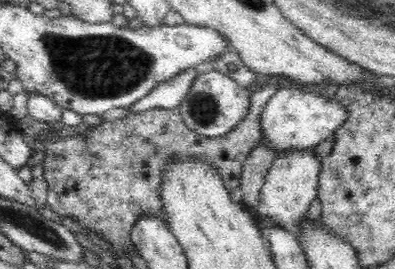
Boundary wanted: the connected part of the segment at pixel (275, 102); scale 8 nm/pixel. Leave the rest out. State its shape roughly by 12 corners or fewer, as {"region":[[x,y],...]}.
{"region":[[281,88],[264,104],[262,142],[304,152],[348,109],[334,96]]}

